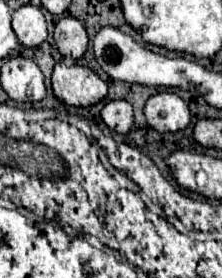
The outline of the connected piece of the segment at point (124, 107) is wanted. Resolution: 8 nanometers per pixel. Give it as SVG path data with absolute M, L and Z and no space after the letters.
M110 101L104 105L102 109L102 121L116 133L128 133L132 123L134 123L134 115L132 115L132 105L128 101Z

